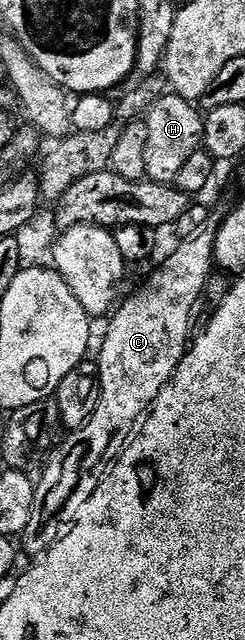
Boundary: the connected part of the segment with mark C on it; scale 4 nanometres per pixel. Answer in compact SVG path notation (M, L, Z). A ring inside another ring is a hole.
M203 231L183 240L182 246L127 301L125 298L109 318L110 326L96 357L101 385L98 406L85 425L66 435L70 437L63 436L45 458L42 478L37 478L34 486L32 519L28 519L28 527L20 534L21 552L23 549L26 553L41 555L54 544L60 533L54 524L62 508L77 493L89 495L102 482L107 469L131 440L140 418L178 370L192 341L190 316L198 301L200 305L203 300L206 278L216 265L214 236L213 232Z

